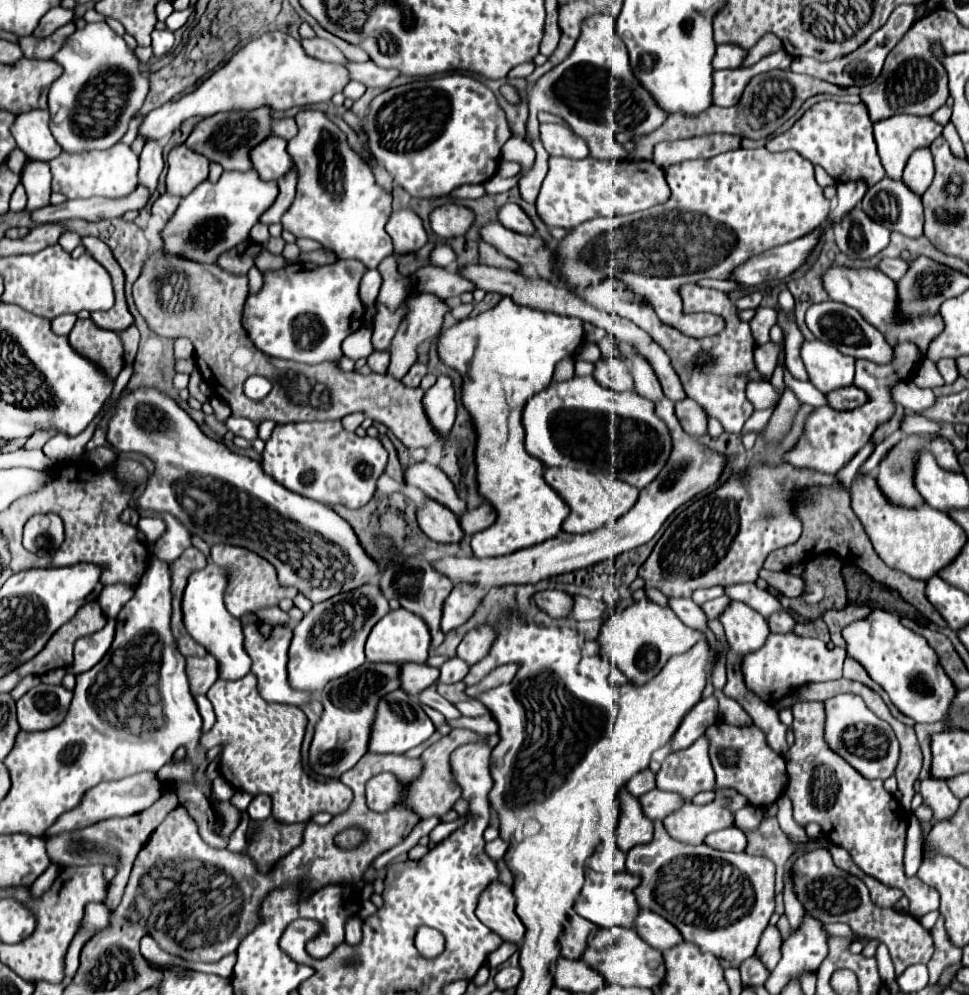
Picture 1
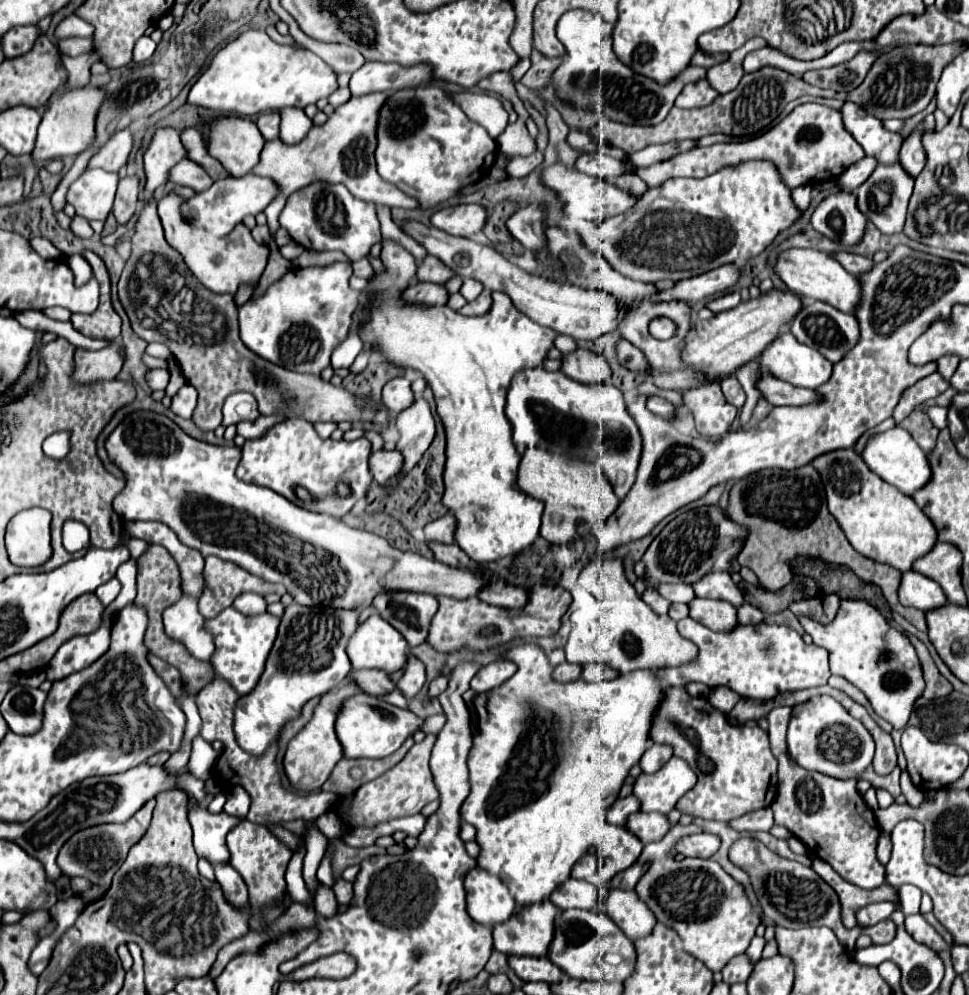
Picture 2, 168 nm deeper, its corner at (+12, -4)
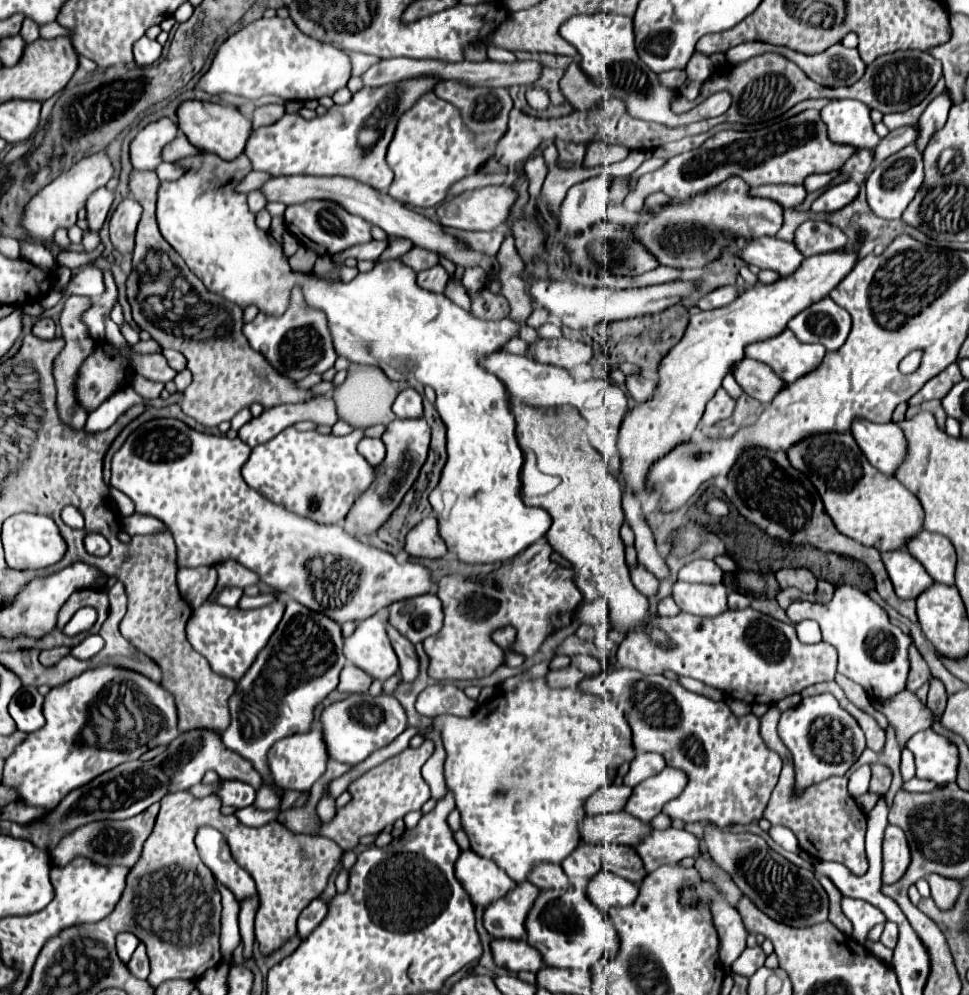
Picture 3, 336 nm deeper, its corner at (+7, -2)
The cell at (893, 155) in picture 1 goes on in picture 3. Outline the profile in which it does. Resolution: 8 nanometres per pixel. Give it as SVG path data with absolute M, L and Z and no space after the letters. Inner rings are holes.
M853 99L829 101L819 113L827 125L827 137L833 143L851 147L875 147L879 143L867 105Z

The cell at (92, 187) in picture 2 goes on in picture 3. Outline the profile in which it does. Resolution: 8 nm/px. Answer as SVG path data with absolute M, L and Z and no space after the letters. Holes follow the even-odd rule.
M101 187L99 191L95 191L89 197L89 201L87 201L87 225L89 225L89 229L87 231L97 233L101 229L101 225L107 219L111 203L113 203L113 193L105 187Z

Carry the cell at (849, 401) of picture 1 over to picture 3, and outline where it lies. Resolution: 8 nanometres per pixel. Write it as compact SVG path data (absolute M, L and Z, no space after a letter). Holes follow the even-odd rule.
M747 357L737 361L731 373L735 381L739 383L739 387L749 397L761 401L763 405L769 405L775 393L779 393L779 389L785 385L783 381L779 381L779 377L775 377L775 373L771 373L771 369L767 369L767 365L747 359Z

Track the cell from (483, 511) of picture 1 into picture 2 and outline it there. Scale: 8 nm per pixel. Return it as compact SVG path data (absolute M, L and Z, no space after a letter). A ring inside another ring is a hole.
M444 515L424 527L426 541L440 541L440 543L454 543L454 531L456 531L454 515Z

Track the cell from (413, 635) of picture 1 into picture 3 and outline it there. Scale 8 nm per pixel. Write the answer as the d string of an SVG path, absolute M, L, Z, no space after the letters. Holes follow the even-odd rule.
M381 613L357 625L355 633L345 639L343 655L351 665L357 665L379 681L387 681L399 671L399 661L385 633Z

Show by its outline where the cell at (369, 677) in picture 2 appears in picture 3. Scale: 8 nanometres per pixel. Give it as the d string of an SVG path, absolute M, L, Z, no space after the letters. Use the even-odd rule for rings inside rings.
M345 665L337 689L343 693L365 693L369 685L371 685L371 677L365 671L361 671L355 665Z

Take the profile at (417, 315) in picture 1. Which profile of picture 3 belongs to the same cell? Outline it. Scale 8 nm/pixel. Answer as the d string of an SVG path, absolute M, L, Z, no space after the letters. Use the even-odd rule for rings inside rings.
M433 265L433 267L417 273L417 285L427 289L427 291L435 291L435 293L445 291L447 279L449 279L449 275L441 265Z

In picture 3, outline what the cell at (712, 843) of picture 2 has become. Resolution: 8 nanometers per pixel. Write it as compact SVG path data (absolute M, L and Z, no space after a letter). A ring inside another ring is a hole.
M653 829L637 845L633 845L633 849L641 857L647 873L651 873L659 865L679 863L683 857L695 857L699 851L699 839L685 829Z

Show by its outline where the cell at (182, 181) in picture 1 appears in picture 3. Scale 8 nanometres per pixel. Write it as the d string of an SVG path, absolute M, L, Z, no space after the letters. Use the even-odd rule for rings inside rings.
M167 117L145 125L131 141L131 165L135 169L155 169L161 163L163 145L167 145L167 141L173 141L177 133L177 125Z

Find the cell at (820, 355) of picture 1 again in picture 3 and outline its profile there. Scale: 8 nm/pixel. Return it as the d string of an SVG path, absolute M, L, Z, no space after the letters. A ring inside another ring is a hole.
M783 329L777 337L747 345L745 355L769 365L775 375L785 383L791 383L815 369L823 359L825 349L819 343L801 343L791 329Z

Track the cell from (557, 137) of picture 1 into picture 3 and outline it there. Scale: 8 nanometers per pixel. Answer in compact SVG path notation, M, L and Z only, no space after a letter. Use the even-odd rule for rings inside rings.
M531 87L527 89L527 101L533 109L545 109L549 107L549 93L543 87Z

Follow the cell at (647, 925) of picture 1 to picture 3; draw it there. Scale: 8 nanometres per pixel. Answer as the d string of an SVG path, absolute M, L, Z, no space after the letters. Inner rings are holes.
M601 869L587 883L587 895L593 904L603 913L611 907L627 907L639 895L639 889L631 881L623 881L623 877L607 873Z

